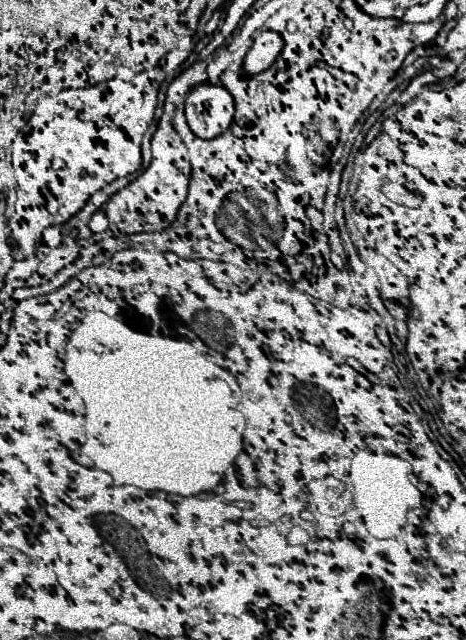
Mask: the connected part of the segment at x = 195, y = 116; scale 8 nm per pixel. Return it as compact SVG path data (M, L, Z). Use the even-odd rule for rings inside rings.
M200 85L184 103L190 129L200 139L212 139L220 135L232 119L232 97L226 87Z

